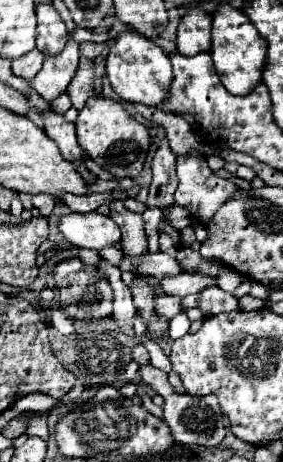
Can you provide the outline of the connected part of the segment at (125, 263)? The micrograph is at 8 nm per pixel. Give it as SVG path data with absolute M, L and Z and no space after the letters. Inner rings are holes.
M153 253L153 255L147 255L143 261L123 259L121 261L121 271L137 271L141 275L155 277L157 281L161 281L165 277L177 277L177 275L185 273L181 263L167 253Z

